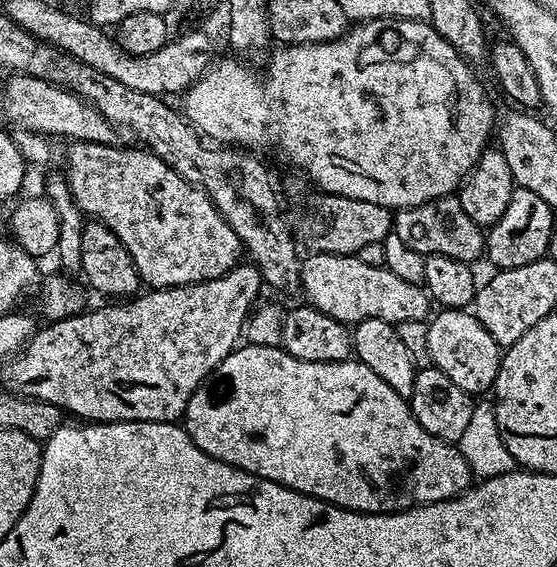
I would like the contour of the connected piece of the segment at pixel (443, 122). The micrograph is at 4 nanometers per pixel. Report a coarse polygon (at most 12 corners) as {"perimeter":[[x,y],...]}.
{"perimeter":[[433,25],[221,60],[202,136],[330,196],[452,196],[495,132]]}

